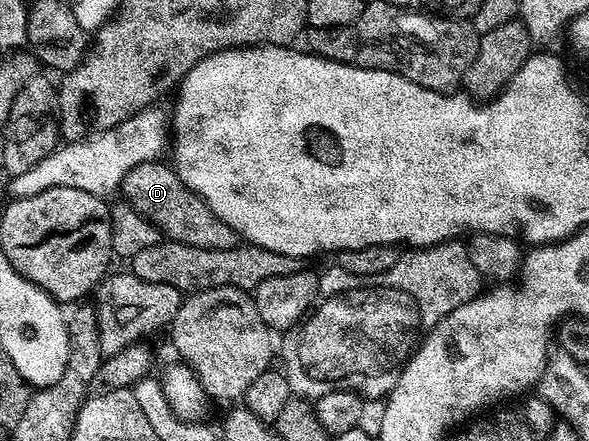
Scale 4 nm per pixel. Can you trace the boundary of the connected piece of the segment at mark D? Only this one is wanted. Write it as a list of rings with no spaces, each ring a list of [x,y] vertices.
[[[149,160],[140,166],[132,166],[122,180],[120,189],[125,203],[133,206],[144,218],[148,218],[167,240],[175,240],[188,246],[200,246],[200,250],[232,250],[238,247],[240,237],[228,222],[216,218],[212,210],[180,179],[169,163]]]

